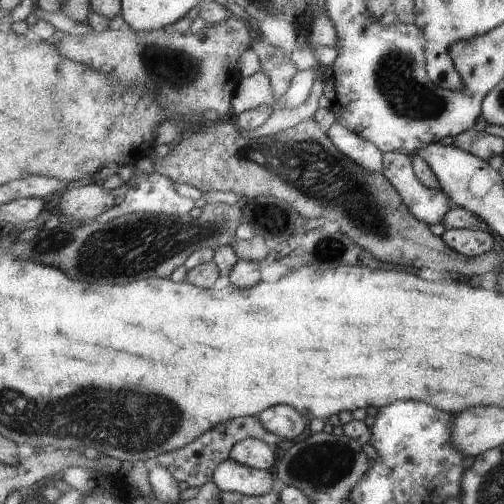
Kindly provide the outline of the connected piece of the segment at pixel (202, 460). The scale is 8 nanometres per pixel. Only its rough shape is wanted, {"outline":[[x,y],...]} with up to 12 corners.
{"outline":[[238,417],[155,459],[178,482],[203,487],[237,442],[283,439]]}

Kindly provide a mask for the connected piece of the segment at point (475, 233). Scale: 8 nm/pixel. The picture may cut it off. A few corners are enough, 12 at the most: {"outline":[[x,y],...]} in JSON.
{"outline":[[446,229],[442,238],[465,258],[489,253],[498,236],[478,229]]}

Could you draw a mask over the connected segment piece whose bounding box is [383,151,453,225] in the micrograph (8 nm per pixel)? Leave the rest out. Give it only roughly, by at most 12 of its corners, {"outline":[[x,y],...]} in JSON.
{"outline":[[384,153],[384,174],[416,218],[441,223],[449,196],[425,186],[413,155]]}

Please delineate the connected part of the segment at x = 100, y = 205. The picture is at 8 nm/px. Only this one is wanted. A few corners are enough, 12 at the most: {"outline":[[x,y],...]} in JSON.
{"outline":[[94,181],[69,186],[59,209],[73,219],[98,219],[117,192]]}

